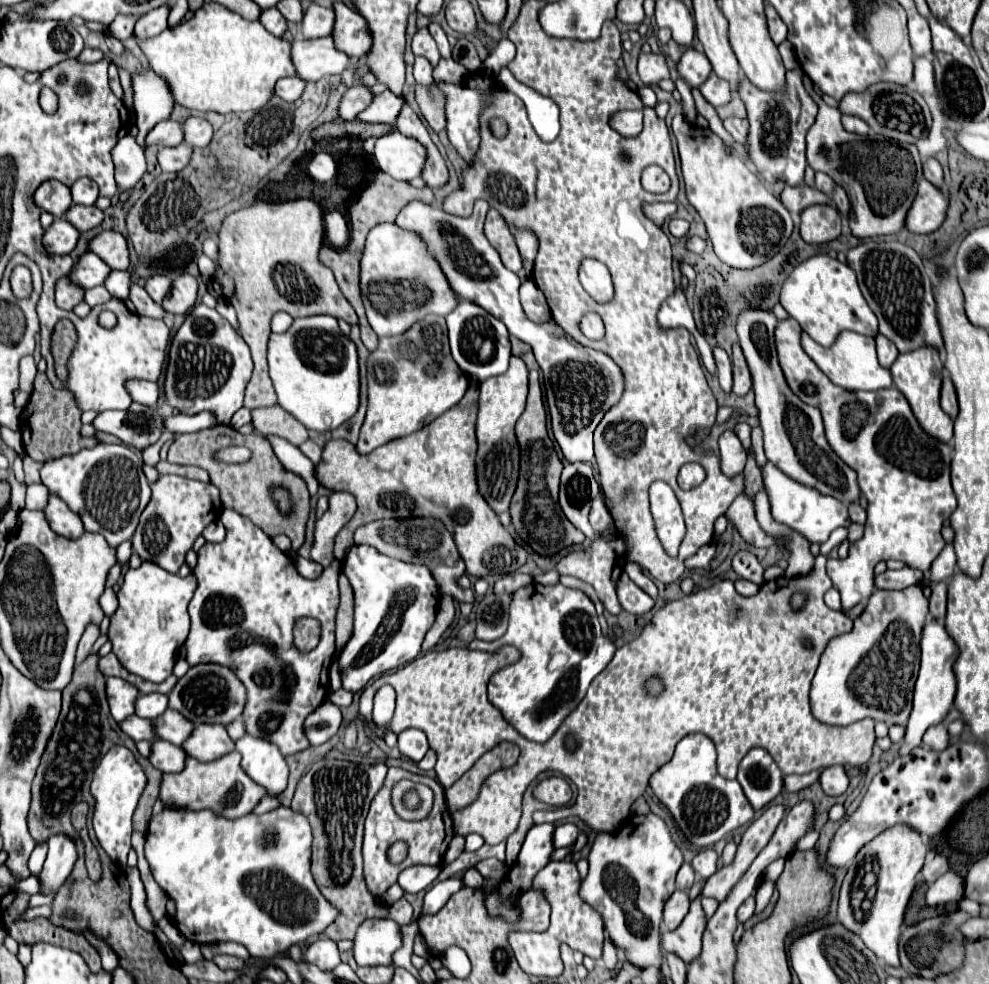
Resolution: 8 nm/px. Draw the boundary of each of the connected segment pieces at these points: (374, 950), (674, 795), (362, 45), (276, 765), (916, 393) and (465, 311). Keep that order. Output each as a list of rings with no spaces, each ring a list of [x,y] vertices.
[[[366,919],[354,937],[354,959],[364,965],[392,965],[392,955],[402,947],[400,925],[392,919]]]
[[[690,735],[690,737],[698,737],[698,743],[696,745],[692,743],[688,747],[688,755],[674,755],[666,765],[662,765],[650,777],[650,787],[652,787],[654,795],[668,807],[668,811],[672,813],[672,817],[676,819],[676,823],[680,825],[680,829],[684,831],[688,841],[696,847],[710,847],[716,841],[720,841],[722,837],[726,837],[730,831],[750,823],[754,819],[754,809],[750,807],[750,801],[742,793],[742,787],[738,781],[728,781],[722,775],[718,775],[714,743],[706,735]]]
[[[334,3],[338,23],[334,25],[334,39],[338,49],[350,53],[350,57],[362,57],[370,51],[370,29],[366,19],[358,17],[356,11],[344,3]]]
[[[244,735],[236,741],[236,751],[242,755],[242,769],[262,787],[268,789],[270,795],[278,795],[286,789],[286,781],[288,781],[288,765],[286,759],[282,757],[280,749],[260,737],[252,737],[252,735]]]
[[[930,345],[918,347],[908,353],[900,353],[894,365],[890,367],[892,377],[894,377],[894,387],[904,393],[908,399],[914,415],[918,417],[920,425],[932,435],[938,437],[940,441],[950,441],[952,439],[952,419],[942,411],[940,407],[940,387],[942,387],[942,361],[938,357],[938,351],[932,349]]]
[[[466,299],[460,301],[458,307],[446,315],[446,323],[448,323],[448,337],[454,361],[460,365],[460,369],[472,383],[482,383],[488,377],[502,375],[508,369],[510,339],[508,339],[508,329],[500,319],[492,317],[480,305]]]

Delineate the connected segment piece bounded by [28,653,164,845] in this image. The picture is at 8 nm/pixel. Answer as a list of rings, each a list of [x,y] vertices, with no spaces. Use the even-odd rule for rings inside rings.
[[[90,653],[80,665],[74,667],[72,681],[62,691],[62,713],[56,723],[56,729],[48,741],[48,747],[42,755],[38,773],[32,783],[32,807],[28,815],[28,827],[34,837],[34,841],[44,841],[52,837],[54,833],[66,833],[74,837],[76,845],[82,843],[80,835],[72,827],[70,811],[76,805],[76,801],[88,801],[90,799],[90,779],[92,771],[96,769],[96,763],[100,763],[100,757],[108,753],[112,745],[124,743],[136,757],[136,761],[142,765],[148,785],[142,793],[142,799],[138,803],[138,809],[134,813],[134,829],[146,833],[148,821],[152,817],[152,805],[158,799],[162,775],[160,769],[156,769],[146,757],[142,757],[136,749],[136,743],[130,737],[124,737],[120,729],[112,729],[110,725],[110,707],[106,699],[106,677],[98,669],[98,653]],[[78,689],[84,689],[78,693]],[[76,695],[76,697],[74,697]]]

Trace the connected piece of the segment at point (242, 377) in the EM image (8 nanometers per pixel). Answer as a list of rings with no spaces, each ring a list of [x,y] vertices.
[[[198,303],[172,339],[164,383],[166,403],[186,415],[212,411],[220,425],[230,425],[232,415],[244,405],[250,375],[252,357],[246,341],[216,309]]]

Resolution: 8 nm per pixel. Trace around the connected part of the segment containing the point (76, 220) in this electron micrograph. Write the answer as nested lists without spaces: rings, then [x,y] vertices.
[[[72,205],[66,213],[66,219],[76,225],[78,231],[90,231],[98,227],[104,221],[104,211],[98,209],[96,205],[92,207],[82,207],[82,205]]]

